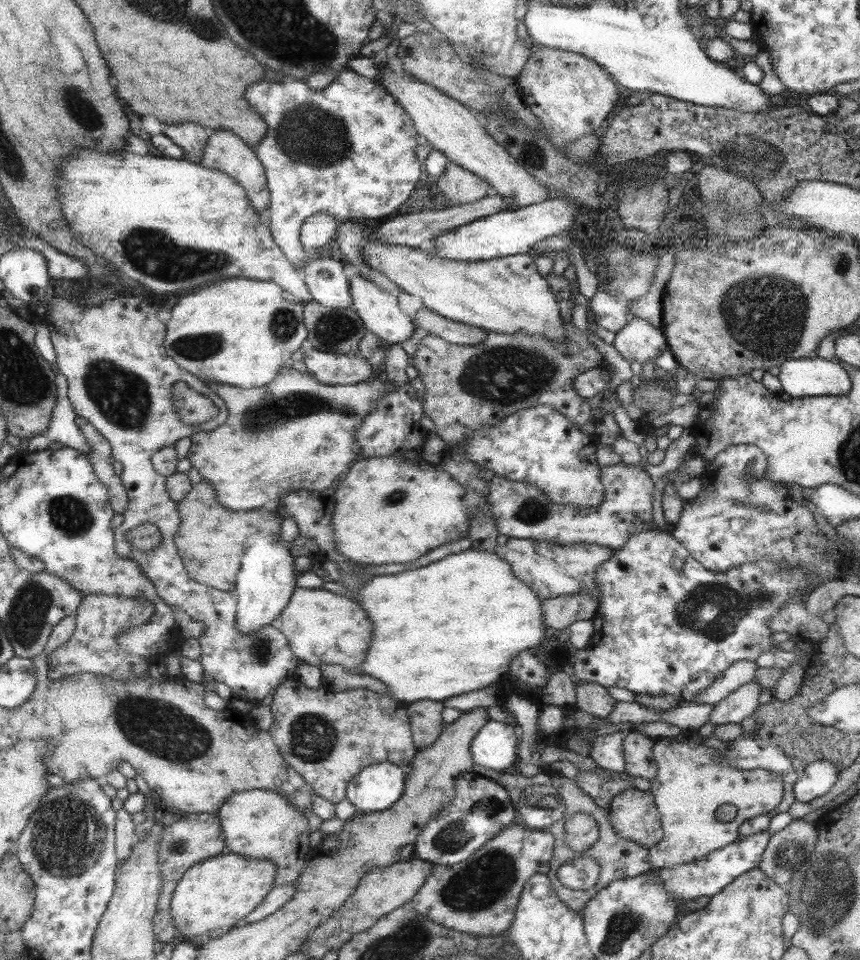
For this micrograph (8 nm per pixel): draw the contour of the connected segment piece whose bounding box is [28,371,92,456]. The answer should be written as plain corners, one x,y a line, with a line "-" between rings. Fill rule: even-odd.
58,371
58,386
59,404
53,414
52,426
46,436
39,436
37,439
30,438
29,451
40,452
40,447
50,449
52,442
62,442
65,446
76,448
90,456
92,455
92,446
77,423
79,414
74,409
70,397
69,378
60,371

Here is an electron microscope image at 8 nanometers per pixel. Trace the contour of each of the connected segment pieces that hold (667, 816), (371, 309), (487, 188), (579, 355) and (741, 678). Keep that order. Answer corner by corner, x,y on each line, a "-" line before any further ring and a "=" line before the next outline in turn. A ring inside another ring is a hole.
683,731
672,738
660,738
654,744
654,758
657,759
657,777
651,780
651,792
656,796
657,810
661,814
663,840
650,852
650,870
652,872
672,869
678,864
690,864
702,860
713,850
724,849
740,837
740,827
752,818
767,814
777,809
784,797
784,781
776,773
764,769
736,770
718,760
720,752
715,743
703,743
696,734
-
723,805
737,809
737,816
730,822
717,819
717,811
=
356,275
350,280
350,295
352,295
352,304
356,307
356,312
362,319
363,326
371,334
391,346
400,345
412,337
415,323
400,309
396,296
382,290
376,283
360,275
=
449,162
436,186
439,188
439,198
448,202
450,207
482,200
492,192
490,182
454,162
=
553,271
546,276
554,294
557,295
558,307
561,310
562,321
566,327
565,340
562,343
554,343
539,335
529,336
525,332
515,332
514,335
497,335
496,332
487,331
487,338
475,346
459,346
445,342
436,336
428,334
420,340
415,355
412,357
414,368
419,372
418,377
424,384
426,393
426,416
434,422
436,432
448,445
462,444
468,435
472,435
478,429
490,428
501,419
509,417
520,410
528,410
536,406
552,406
555,410
566,415
568,421
578,426
578,429
590,435
596,434
597,426
594,424
594,401
581,398
573,388
576,377
588,370
600,368
604,362
603,356
598,352
594,344
588,340
587,335
573,325
570,312
574,305
582,301
578,292
578,280
576,284
557,277
=
748,660
730,665
724,673
718,675
710,688
696,693
694,703
715,705
720,700
724,700
732,691
738,690
740,686
752,681
756,676
756,669
758,669
756,662
748,662

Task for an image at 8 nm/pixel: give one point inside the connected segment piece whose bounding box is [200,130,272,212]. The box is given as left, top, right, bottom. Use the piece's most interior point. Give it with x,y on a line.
224,151

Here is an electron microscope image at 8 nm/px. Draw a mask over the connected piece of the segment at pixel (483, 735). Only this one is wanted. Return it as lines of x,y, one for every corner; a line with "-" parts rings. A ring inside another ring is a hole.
490,719
472,742
473,762
496,772
506,772
516,762
518,738
511,724

